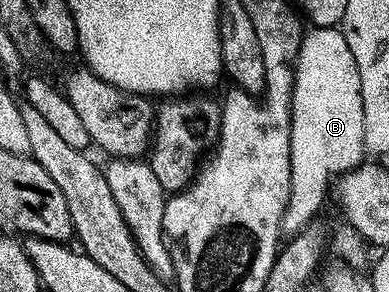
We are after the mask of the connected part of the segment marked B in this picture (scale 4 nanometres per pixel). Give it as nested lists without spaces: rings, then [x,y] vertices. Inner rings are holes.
[[[312,27],[300,43],[292,72],[290,197],[283,230],[294,236],[317,218],[334,180],[365,162],[362,85],[343,30]]]

